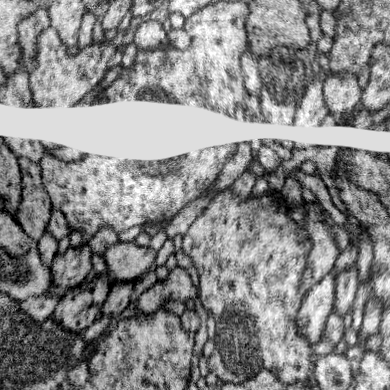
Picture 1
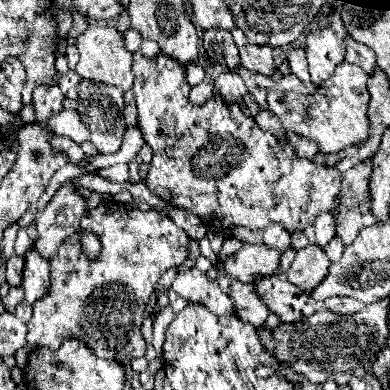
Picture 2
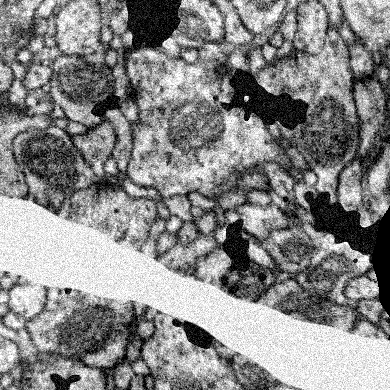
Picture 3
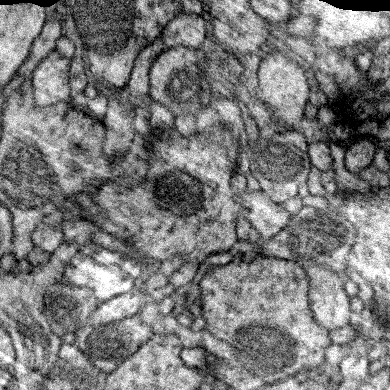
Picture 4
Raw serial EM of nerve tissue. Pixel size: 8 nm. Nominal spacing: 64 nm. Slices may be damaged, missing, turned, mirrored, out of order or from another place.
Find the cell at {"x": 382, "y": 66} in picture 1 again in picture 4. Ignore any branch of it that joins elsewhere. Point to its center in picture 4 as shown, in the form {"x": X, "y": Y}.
{"x": 358, "y": 154}

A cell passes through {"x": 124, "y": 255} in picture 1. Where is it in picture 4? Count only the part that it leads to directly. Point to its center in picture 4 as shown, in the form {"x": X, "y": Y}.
{"x": 106, "y": 280}

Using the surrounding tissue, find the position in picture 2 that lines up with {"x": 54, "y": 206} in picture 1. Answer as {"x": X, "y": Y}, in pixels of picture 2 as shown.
{"x": 331, "y": 215}

